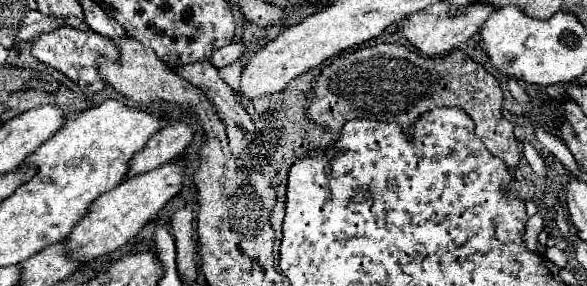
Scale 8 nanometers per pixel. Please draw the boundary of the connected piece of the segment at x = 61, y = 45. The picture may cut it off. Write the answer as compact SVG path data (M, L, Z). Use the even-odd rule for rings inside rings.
M61 26L53 32L41 34L39 38L35 38L31 52L37 60L63 72L67 78L71 78L75 84L79 84L79 88L85 92L99 92L105 88L105 82L99 76L99 66L97 66L99 56L107 56L113 62L119 60L119 46L115 42L111 42L109 38L105 38L101 34L95 34L93 30L79 30L79 28L71 28L71 26Z

